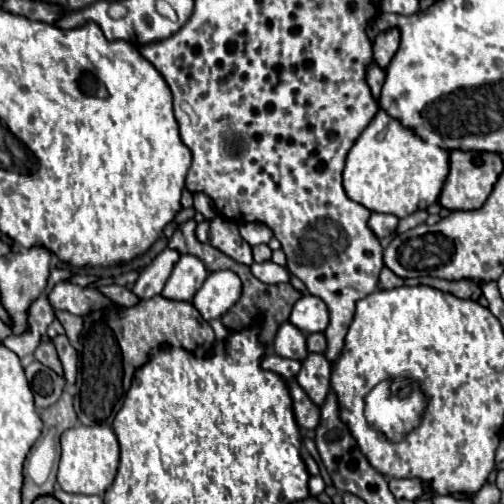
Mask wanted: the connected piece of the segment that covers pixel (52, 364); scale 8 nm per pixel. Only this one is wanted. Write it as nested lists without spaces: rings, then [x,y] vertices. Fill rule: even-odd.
[[[51,341],[39,343],[39,347],[35,349],[35,359],[41,361],[43,365],[47,365],[49,369],[53,369],[55,373],[59,373],[63,377],[63,367],[61,367],[61,361],[59,361],[57,351],[55,351],[55,347],[53,347]]]

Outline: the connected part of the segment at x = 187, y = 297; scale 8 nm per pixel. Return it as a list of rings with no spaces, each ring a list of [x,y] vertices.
[[[181,255],[161,295],[173,301],[191,301],[205,279],[207,279],[205,265],[195,255]]]

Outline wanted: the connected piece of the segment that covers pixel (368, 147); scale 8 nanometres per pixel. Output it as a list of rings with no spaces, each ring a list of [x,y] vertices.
[[[379,109],[371,125],[359,135],[345,159],[343,189],[347,197],[369,211],[407,217],[417,209],[437,203],[439,189],[447,179],[447,153],[437,145],[419,141],[411,129],[403,129],[399,121],[387,117]]]

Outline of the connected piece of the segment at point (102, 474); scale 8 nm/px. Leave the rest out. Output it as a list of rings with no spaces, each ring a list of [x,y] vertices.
[[[79,425],[67,429],[61,435],[61,459],[57,483],[61,485],[63,491],[83,495],[103,495],[113,483],[117,467],[119,467],[119,443],[111,427]]]

